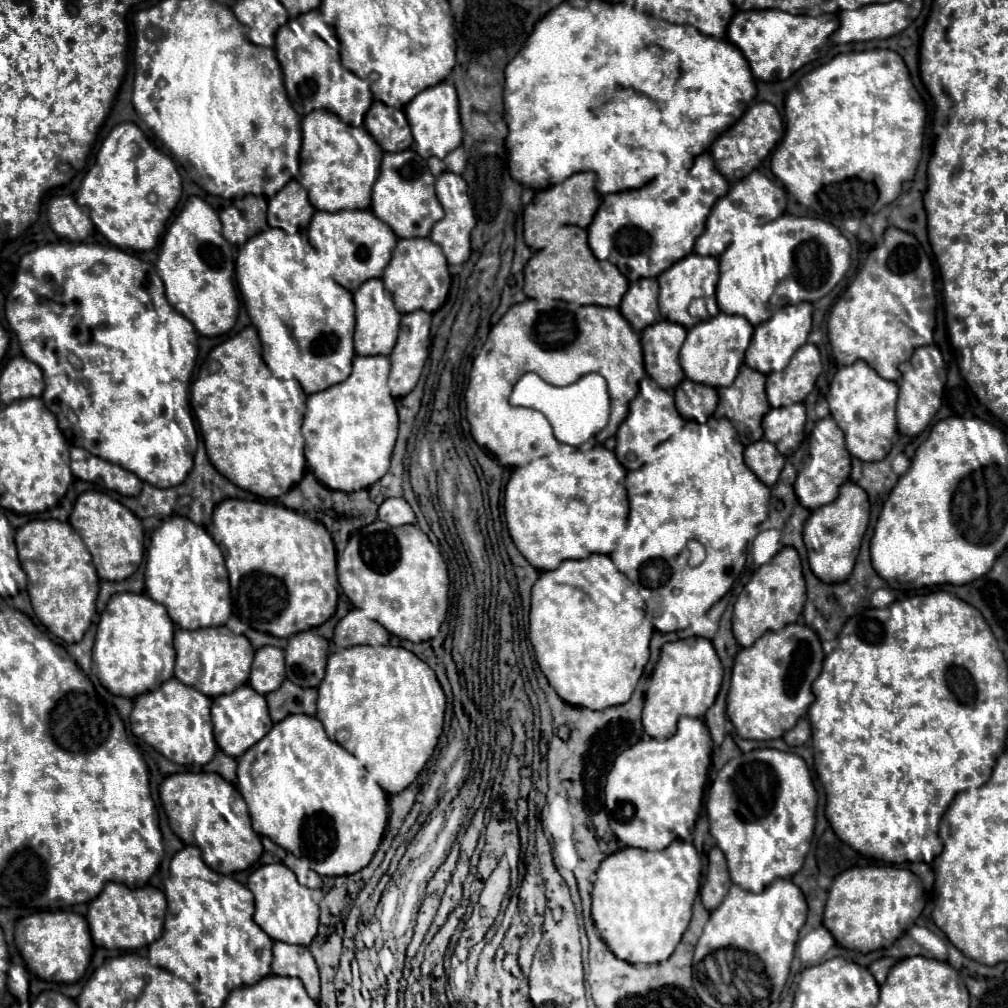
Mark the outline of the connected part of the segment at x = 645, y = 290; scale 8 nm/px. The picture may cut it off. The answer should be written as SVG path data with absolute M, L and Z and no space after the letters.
M638 279L630 283L626 295L620 303L622 315L630 321L634 331L660 321L658 311L658 281L656 279Z

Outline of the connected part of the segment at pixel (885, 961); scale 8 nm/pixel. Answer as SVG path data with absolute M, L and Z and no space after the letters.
M882 957L882 959L878 959L878 961L874 961L868 969L872 971L872 975L874 975L874 979L876 979L876 983L878 985L882 985L884 981L886 981L886 975L888 975L888 971L890 971L890 967L894 965L896 961L892 959L892 957Z

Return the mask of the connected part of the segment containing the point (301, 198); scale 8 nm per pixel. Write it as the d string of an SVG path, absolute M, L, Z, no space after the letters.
M290 181L268 203L268 213L276 215L278 219L284 219L300 229L308 227L314 211L316 209L310 205L308 193L304 191L304 187L300 187L298 181Z

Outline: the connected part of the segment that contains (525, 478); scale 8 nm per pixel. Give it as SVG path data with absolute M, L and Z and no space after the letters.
M602 445L592 447L564 447L558 453L536 459L518 467L504 491L504 515L510 537L528 563L540 571L556 569L566 559L584 559L592 553L612 553L628 517L626 469L616 459L614 451Z

